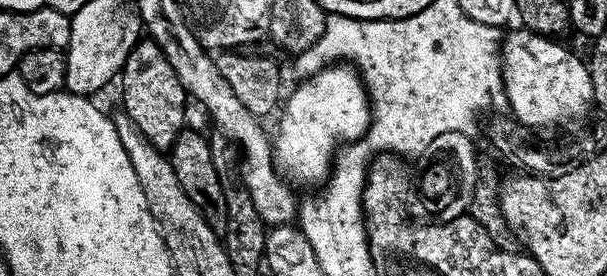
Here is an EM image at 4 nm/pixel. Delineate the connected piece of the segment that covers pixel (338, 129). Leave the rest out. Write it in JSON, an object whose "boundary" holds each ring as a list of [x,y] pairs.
{"boundary":[[[353,66],[326,67],[321,72],[315,73],[308,80],[300,81],[296,87],[298,88],[290,96],[288,93],[284,97],[283,107],[279,112],[281,121],[277,124],[277,136],[275,132],[272,137],[273,163],[277,165],[280,175],[294,185],[315,184],[319,180],[325,182],[330,177],[333,159],[339,145],[342,142],[359,140],[368,130],[370,122],[369,95],[357,68]]]}

